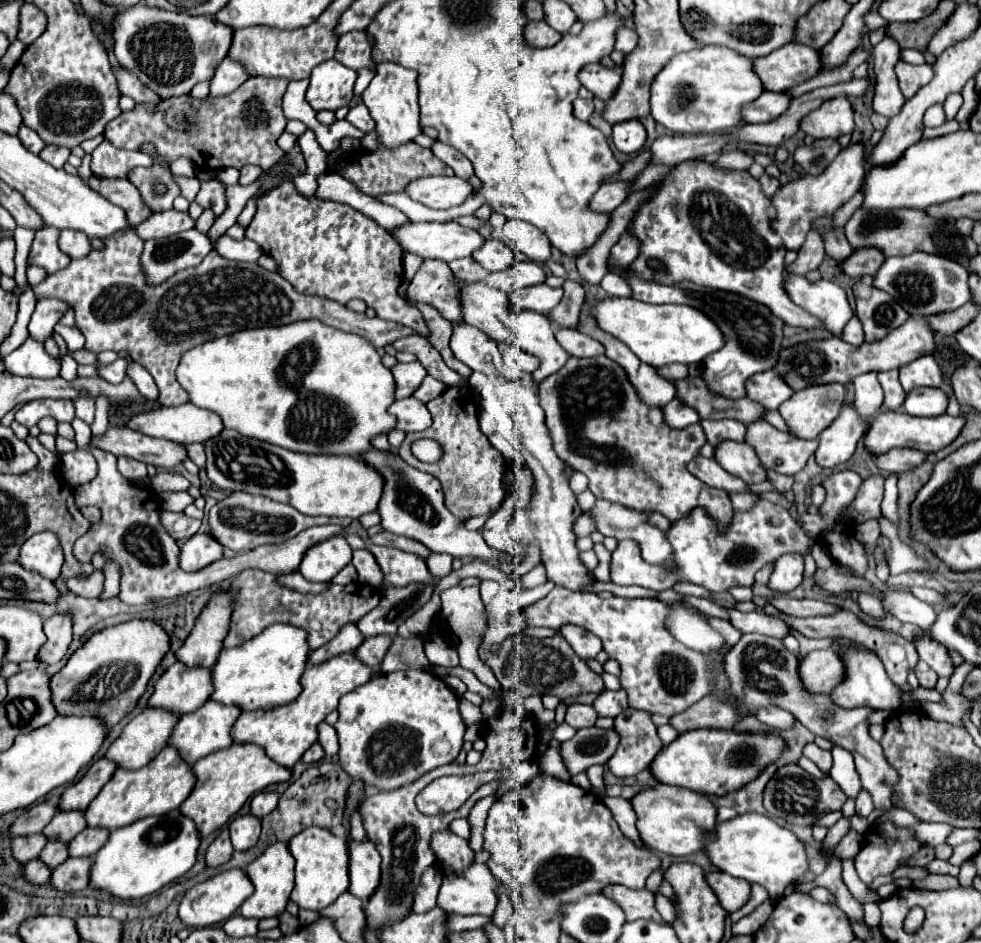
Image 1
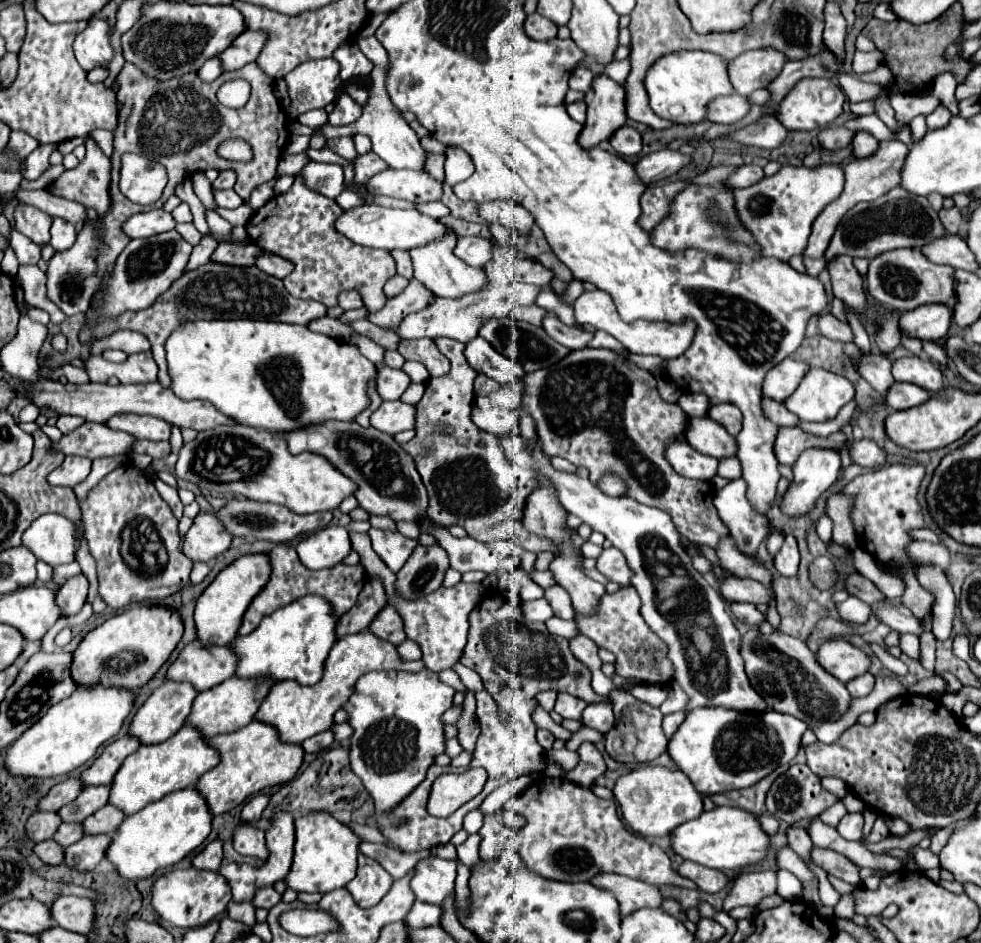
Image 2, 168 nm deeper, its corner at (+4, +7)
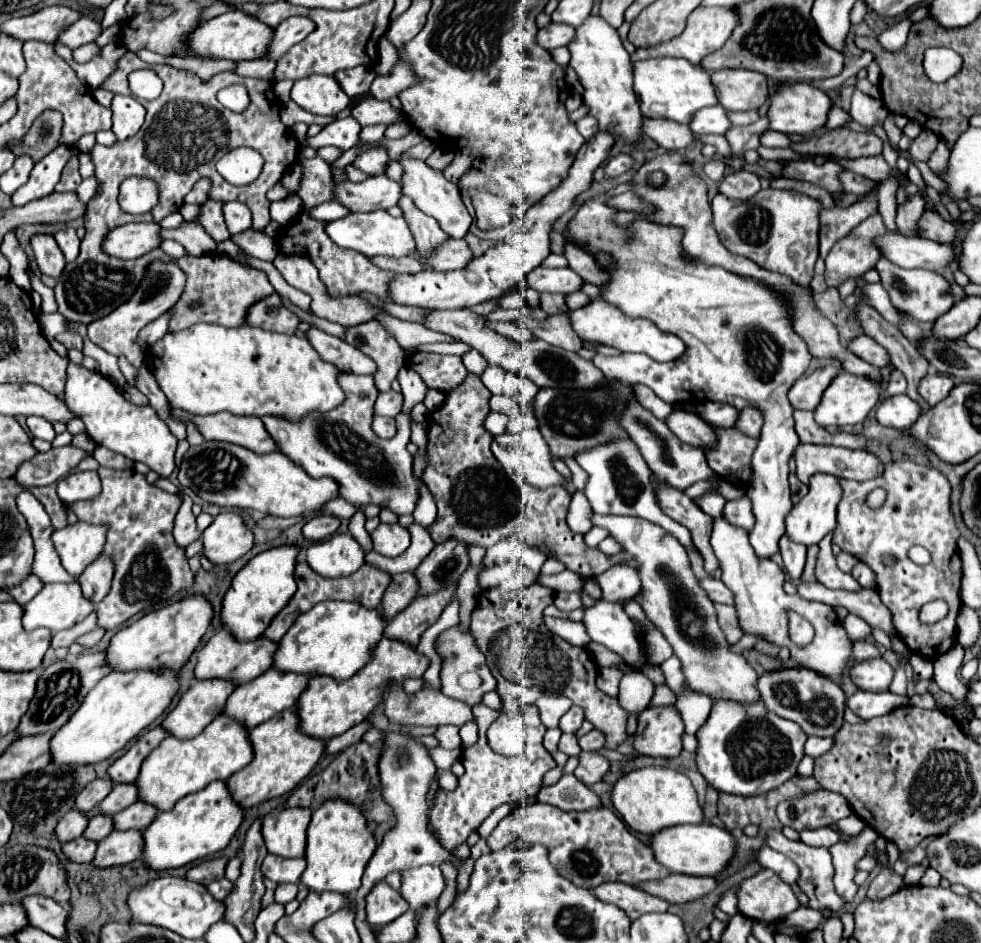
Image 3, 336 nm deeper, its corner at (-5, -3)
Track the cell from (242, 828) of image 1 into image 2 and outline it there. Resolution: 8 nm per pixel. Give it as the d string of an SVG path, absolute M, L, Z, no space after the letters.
M242 821L234 829L232 843L240 855L250 855L250 857L260 857L260 859L266 859L268 855L268 849L264 845L264 831L250 823Z

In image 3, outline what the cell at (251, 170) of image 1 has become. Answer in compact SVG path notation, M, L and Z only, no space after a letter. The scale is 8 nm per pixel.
M205 201L201 207L199 207L199 215L193 219L195 223L199 223L209 235L215 235L213 241L215 243L221 243L221 241L227 241L231 239L227 227L225 227L225 221L223 221L223 215L221 215L221 207L223 203L221 201Z

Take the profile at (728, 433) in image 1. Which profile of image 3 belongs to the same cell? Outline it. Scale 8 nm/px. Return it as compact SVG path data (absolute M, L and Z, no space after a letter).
M747 407L739 413L739 421L737 421L737 429L743 431L745 435L751 435L751 437L759 437L761 433L761 427L763 427L763 413L755 407Z

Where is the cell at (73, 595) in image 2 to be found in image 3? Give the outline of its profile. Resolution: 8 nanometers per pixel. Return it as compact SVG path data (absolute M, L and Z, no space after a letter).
M99 555L79 577L79 583L83 587L83 595L89 601L99 603L111 589L113 573L115 573L113 559L107 555Z

